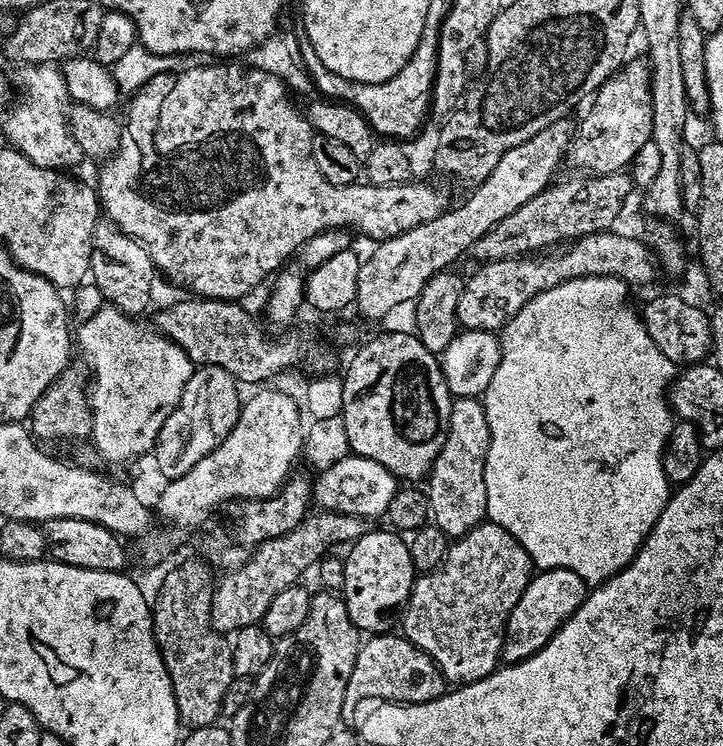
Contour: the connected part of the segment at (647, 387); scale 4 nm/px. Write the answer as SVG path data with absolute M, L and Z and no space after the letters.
M582 276L567 280L545 292L539 292L510 318L510 322L500 329L500 361L490 386L486 386L482 403L489 423L490 444L485 460L487 519L502 526L506 534L514 534L532 559L537 569L565 568L572 570L588 586L595 586L618 574L638 554L644 545L644 539L658 522L662 510L668 504L670 485L664 473L664 448L668 436L672 433L674 413L666 393L677 375L677 365L670 362L654 346L654 338L644 329L644 322L639 311L632 309L628 301L629 285L613 276Z

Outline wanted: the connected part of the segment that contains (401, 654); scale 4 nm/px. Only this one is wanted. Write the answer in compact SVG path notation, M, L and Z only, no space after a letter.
M372 634L361 643L354 670L346 682L345 705L356 708L363 700L394 704L425 704L437 700L446 691L440 668L418 646L400 634Z

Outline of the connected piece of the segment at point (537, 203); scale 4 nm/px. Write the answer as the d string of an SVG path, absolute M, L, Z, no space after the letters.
M623 171L611 172L605 176L591 174L573 176L576 176L573 180L564 180L561 184L550 183L536 197L530 198L525 205L518 207L518 210L509 217L494 225L471 247L471 255L476 255L477 261L480 262L510 260L578 240L581 236L609 231L615 225L612 223L619 218L628 195L634 192L631 175Z

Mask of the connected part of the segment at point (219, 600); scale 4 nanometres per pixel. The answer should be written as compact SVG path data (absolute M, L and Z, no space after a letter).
M327 510L317 511L305 515L302 523L288 531L285 535L278 535L272 539L261 541L252 551L249 560L244 565L240 565L223 573L221 580L215 583L211 602L211 624L216 632L223 636L234 634L238 629L246 626L260 624L270 608L270 603L274 600L279 591L289 589L291 585L301 581L300 577L308 568L312 569L338 544L343 546L351 544L358 538L373 531L374 524L369 517L358 515L344 515L341 512L329 512Z

